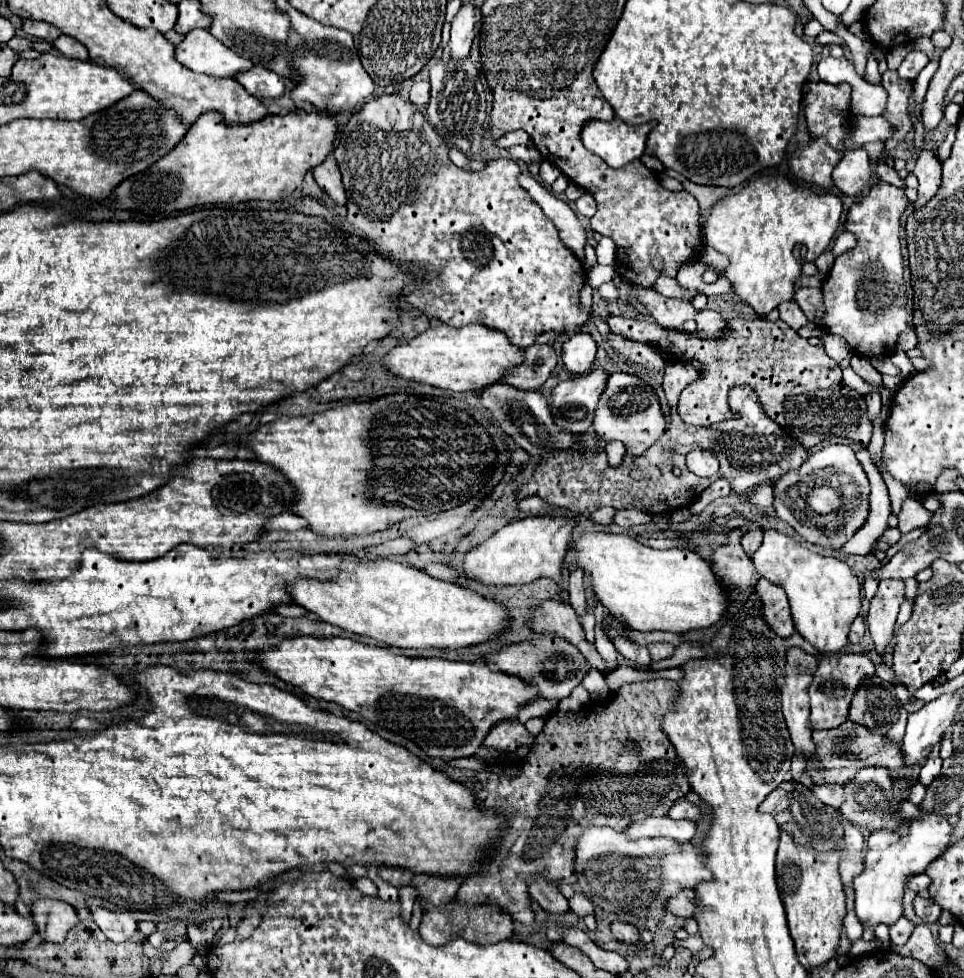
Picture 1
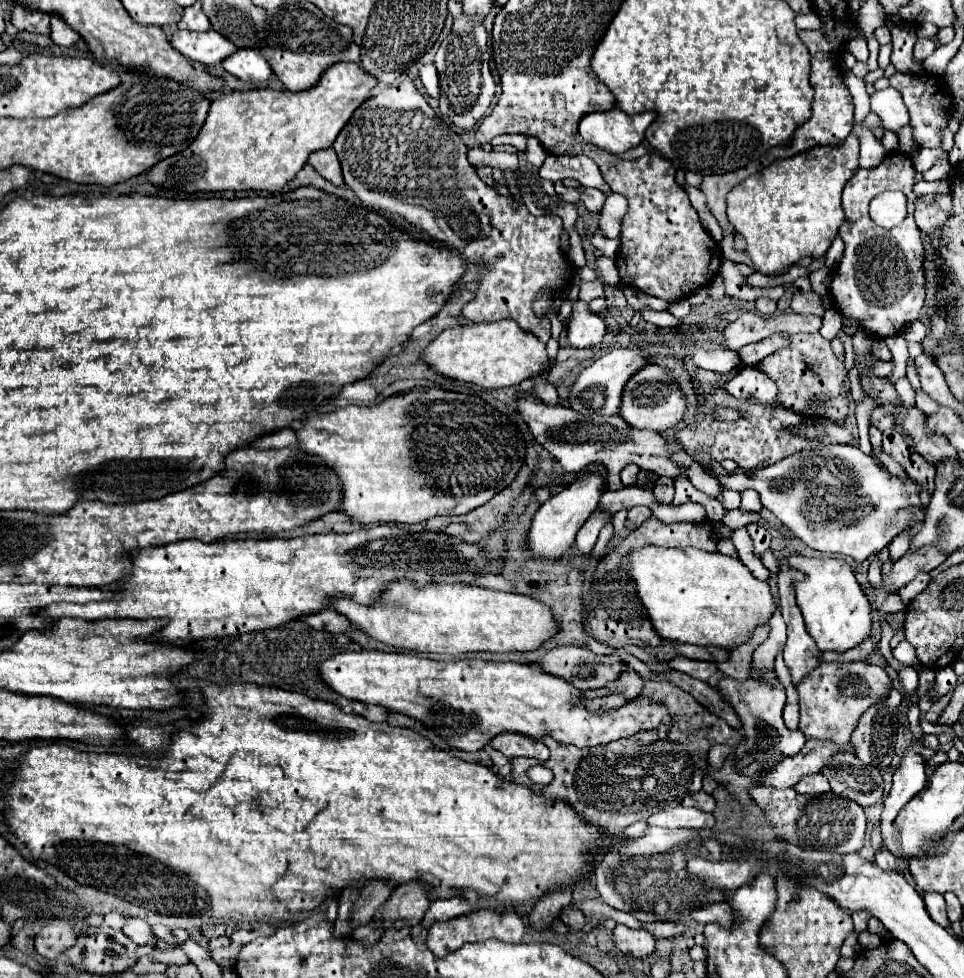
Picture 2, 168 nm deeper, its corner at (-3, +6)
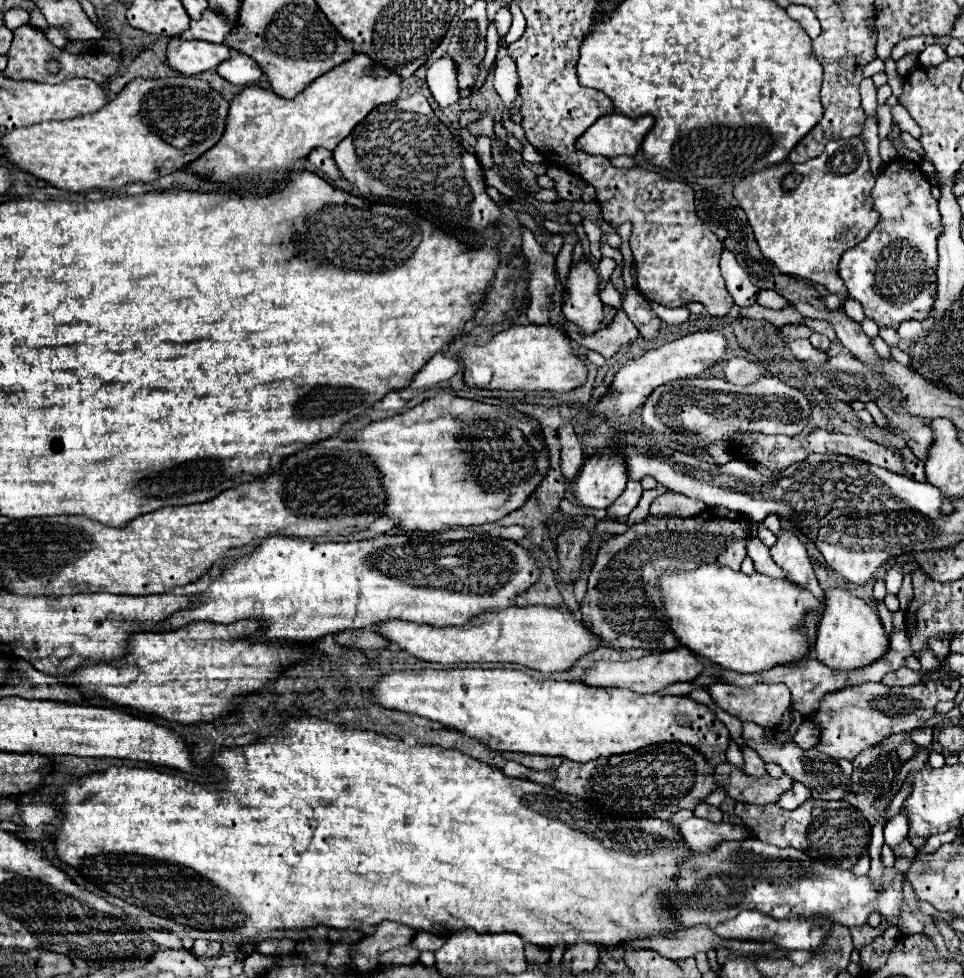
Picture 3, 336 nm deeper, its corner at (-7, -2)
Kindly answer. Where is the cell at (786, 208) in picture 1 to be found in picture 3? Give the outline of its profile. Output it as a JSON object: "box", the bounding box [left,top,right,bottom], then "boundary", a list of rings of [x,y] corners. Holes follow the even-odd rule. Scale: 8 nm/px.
{"box":[737,136,879,294],"boundary":[[[859,136],[829,142],[823,154],[815,160],[807,160],[803,164],[783,162],[777,166],[769,166],[761,172],[753,172],[745,176],[737,184],[737,200],[747,214],[747,220],[753,228],[753,234],[759,242],[759,248],[765,258],[769,258],[777,268],[789,276],[809,278],[815,284],[823,284],[832,294],[847,294],[845,284],[837,276],[837,260],[843,250],[853,248],[857,242],[865,240],[869,232],[879,222],[879,212],[873,208],[871,190],[873,190],[873,174],[869,170],[869,154]],[[799,174],[801,182],[795,186],[787,186],[787,176]]]}

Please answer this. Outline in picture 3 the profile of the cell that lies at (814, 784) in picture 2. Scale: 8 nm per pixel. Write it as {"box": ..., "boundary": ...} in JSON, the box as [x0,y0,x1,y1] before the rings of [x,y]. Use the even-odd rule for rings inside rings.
{"box":[777,782,811,810],"boundary":[[[795,782],[795,784],[793,784],[787,792],[783,792],[779,798],[781,798],[781,800],[777,800],[777,804],[779,804],[781,808],[785,808],[785,810],[795,810],[795,808],[801,806],[805,800],[809,800],[811,794],[809,794],[809,788],[805,788],[803,784]]]}

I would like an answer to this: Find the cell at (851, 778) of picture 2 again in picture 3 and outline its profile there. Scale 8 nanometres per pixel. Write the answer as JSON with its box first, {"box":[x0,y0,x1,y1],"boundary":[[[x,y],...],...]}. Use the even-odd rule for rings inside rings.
{"box":[743,724,853,800],"boundary":[[[743,724],[743,738],[749,748],[753,748],[765,762],[777,762],[789,776],[811,790],[813,798],[819,800],[841,800],[849,792],[849,780],[853,766],[849,760],[833,760],[831,756],[821,754],[819,750],[801,750],[793,740],[779,742],[775,736],[771,742],[765,740],[765,730],[757,724]]]}

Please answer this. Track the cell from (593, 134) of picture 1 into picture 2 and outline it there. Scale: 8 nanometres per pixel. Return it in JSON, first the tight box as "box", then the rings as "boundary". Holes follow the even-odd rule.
{"box":[579,108,655,154],"boundary":[[[619,108],[607,112],[587,114],[579,122],[579,134],[611,154],[623,154],[639,146],[645,138],[645,130],[655,120],[655,112],[641,112],[635,116],[625,114]]]}

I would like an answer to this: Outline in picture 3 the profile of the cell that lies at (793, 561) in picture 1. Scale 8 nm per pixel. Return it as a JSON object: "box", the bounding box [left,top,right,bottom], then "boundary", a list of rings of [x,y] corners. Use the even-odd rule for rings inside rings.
{"box":[815,588,889,670],"boundary":[[[831,588],[825,594],[825,612],[817,626],[815,656],[833,670],[857,670],[881,660],[889,650],[889,634],[885,632],[877,612],[861,598],[841,588]]]}

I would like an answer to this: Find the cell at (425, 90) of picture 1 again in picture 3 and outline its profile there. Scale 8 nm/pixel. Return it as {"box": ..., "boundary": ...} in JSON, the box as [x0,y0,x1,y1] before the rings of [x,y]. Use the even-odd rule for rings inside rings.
{"box":[427,54,459,108],"boundary":[[[445,54],[427,68],[427,84],[439,108],[447,108],[459,102],[457,66],[453,64],[451,56]]]}

